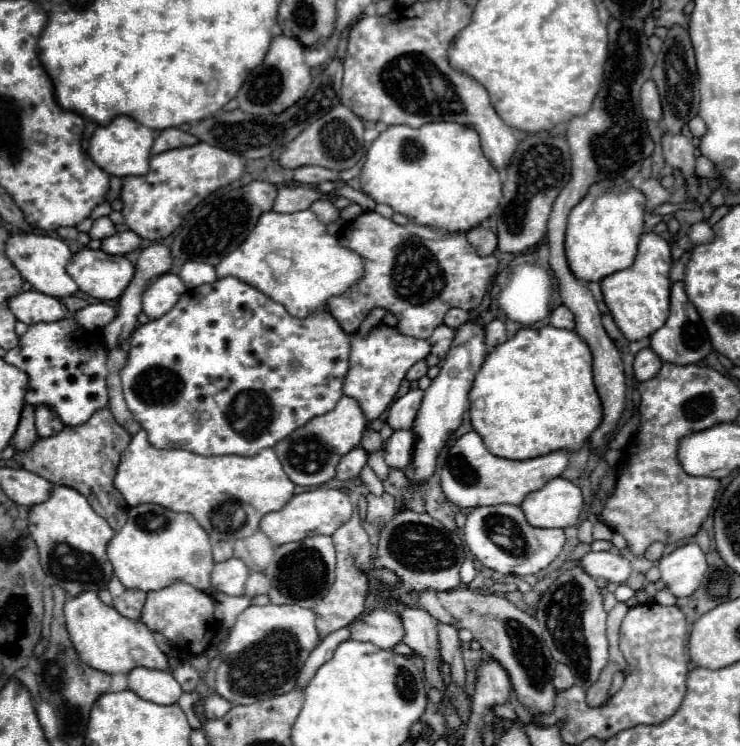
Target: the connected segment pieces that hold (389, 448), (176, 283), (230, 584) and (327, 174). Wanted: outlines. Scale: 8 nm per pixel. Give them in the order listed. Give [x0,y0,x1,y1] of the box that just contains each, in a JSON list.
[[385,431,413,469],[143,273,187,319],[211,559,249,595],[293,167,339,185]]

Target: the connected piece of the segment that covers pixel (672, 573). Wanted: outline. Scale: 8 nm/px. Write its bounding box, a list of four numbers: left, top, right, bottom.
[659,543,707,597]

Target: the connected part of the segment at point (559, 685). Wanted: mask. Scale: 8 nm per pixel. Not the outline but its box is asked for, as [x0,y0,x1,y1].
[553,663,573,691]

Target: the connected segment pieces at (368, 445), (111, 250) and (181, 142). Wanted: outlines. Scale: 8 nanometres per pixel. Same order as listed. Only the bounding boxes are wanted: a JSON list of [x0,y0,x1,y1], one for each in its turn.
[[361,429,383,451],[101,231,141,255],[151,129,199,155]]

